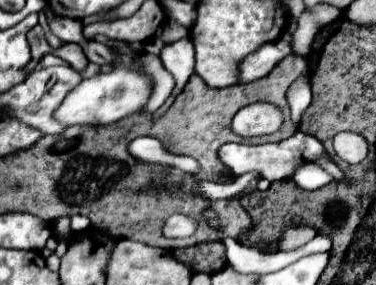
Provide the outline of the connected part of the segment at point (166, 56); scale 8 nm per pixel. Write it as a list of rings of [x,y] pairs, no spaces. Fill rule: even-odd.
[[[183,37],[175,43],[169,43],[161,49],[161,61],[165,69],[175,77],[175,88],[165,103],[154,113],[154,119],[158,119],[169,109],[173,99],[182,91],[187,79],[195,73],[195,49],[190,37]]]

